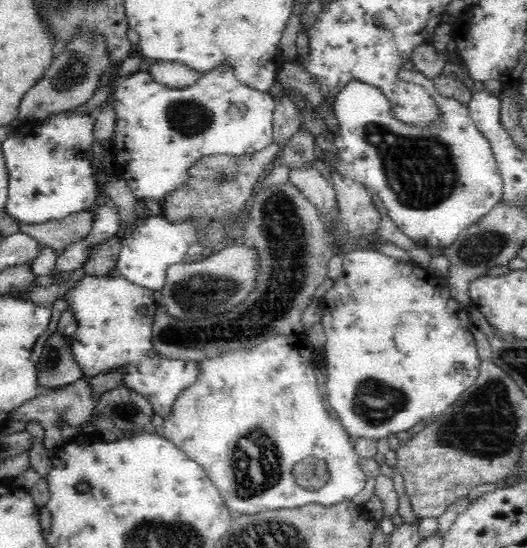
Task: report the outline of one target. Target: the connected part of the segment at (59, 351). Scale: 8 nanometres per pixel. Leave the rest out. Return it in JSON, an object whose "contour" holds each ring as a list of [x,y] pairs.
{"contour":[[[59,331],[53,332],[45,341],[36,369],[39,385],[51,389],[71,384],[84,375],[73,357],[71,338]]]}

